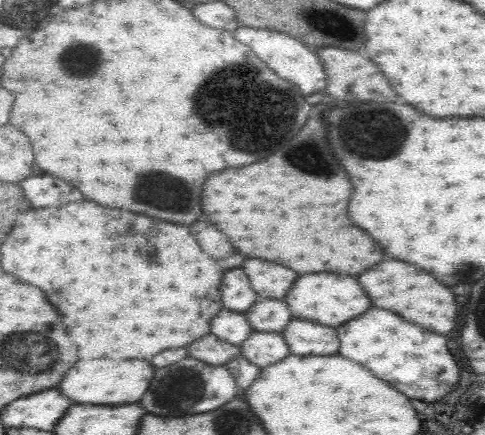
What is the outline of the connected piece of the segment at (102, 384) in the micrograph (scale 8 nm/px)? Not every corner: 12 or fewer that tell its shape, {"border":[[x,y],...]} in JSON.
{"border":[[78,360],[60,382],[76,404],[134,404],[146,360]]}

